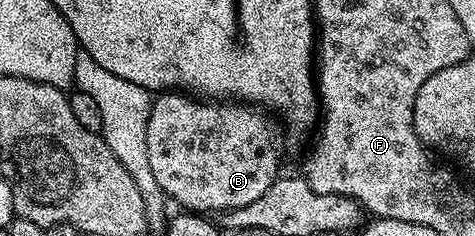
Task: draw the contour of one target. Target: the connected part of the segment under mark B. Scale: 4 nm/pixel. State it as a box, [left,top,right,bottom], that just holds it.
[146,92,281,216]

